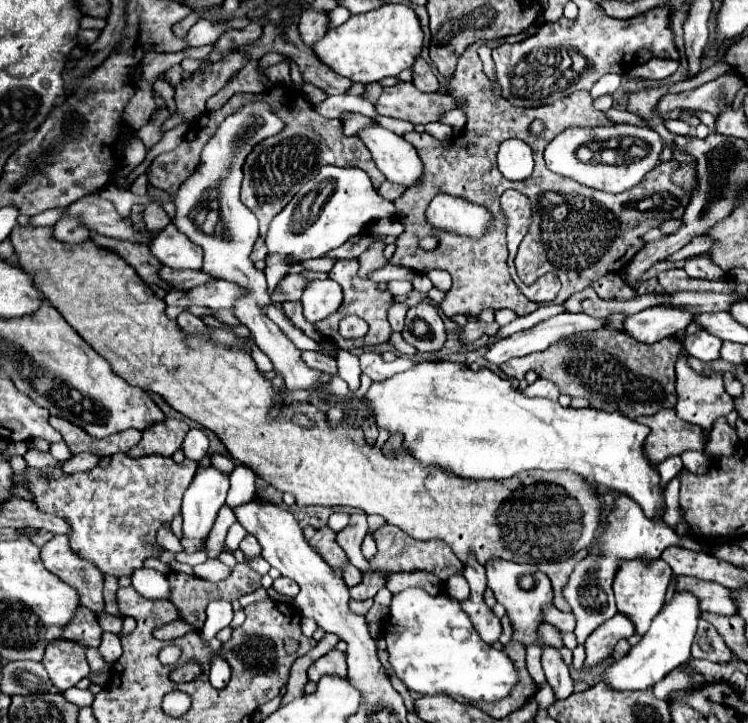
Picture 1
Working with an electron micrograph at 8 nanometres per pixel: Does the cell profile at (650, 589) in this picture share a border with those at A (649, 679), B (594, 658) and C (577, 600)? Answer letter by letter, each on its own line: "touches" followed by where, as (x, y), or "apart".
A: touches (652, 619)
B: touches (629, 619)
C: touches (619, 569)

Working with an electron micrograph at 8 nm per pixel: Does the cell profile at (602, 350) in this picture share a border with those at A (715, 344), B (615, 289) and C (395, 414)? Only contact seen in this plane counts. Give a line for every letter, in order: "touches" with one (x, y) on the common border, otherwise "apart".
A: touches (682, 344)
B: apart
C: touches (612, 411)

